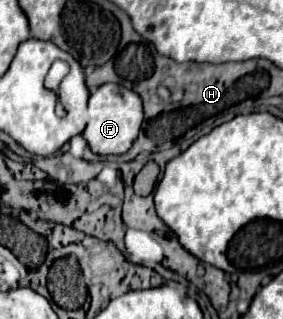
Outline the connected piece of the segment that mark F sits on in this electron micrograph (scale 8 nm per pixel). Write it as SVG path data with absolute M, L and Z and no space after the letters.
M103 84L89 98L89 124L83 132L95 154L125 154L143 124L143 106L139 94L117 84Z

